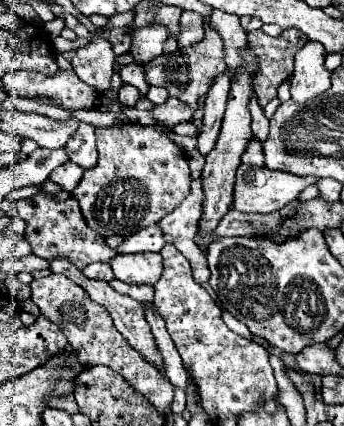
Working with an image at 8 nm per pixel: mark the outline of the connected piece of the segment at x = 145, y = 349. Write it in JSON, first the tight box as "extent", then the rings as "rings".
{"extent":[49,257,167,377],"rings":[[[63,257],[51,259],[51,261],[49,261],[49,269],[51,269],[51,273],[63,273],[63,275],[67,275],[67,277],[73,279],[77,285],[81,285],[81,287],[87,291],[87,295],[89,295],[95,303],[103,305],[103,307],[107,309],[107,313],[111,315],[111,319],[113,319],[115,329],[127,339],[127,343],[129,343],[135,351],[139,351],[139,353],[145,357],[145,361],[149,361],[151,365],[155,365],[155,367],[163,373],[163,377],[167,377],[167,375],[165,375],[163,357],[161,357],[161,353],[159,353],[159,347],[157,347],[155,337],[153,337],[153,333],[151,333],[151,327],[149,327],[149,323],[145,321],[145,313],[141,313],[141,303],[139,303],[139,301],[135,301],[135,299],[131,299],[131,297],[127,297],[127,295],[121,295],[121,293],[113,291],[107,281],[87,279],[73,263],[69,263],[69,261],[63,259]]]}

